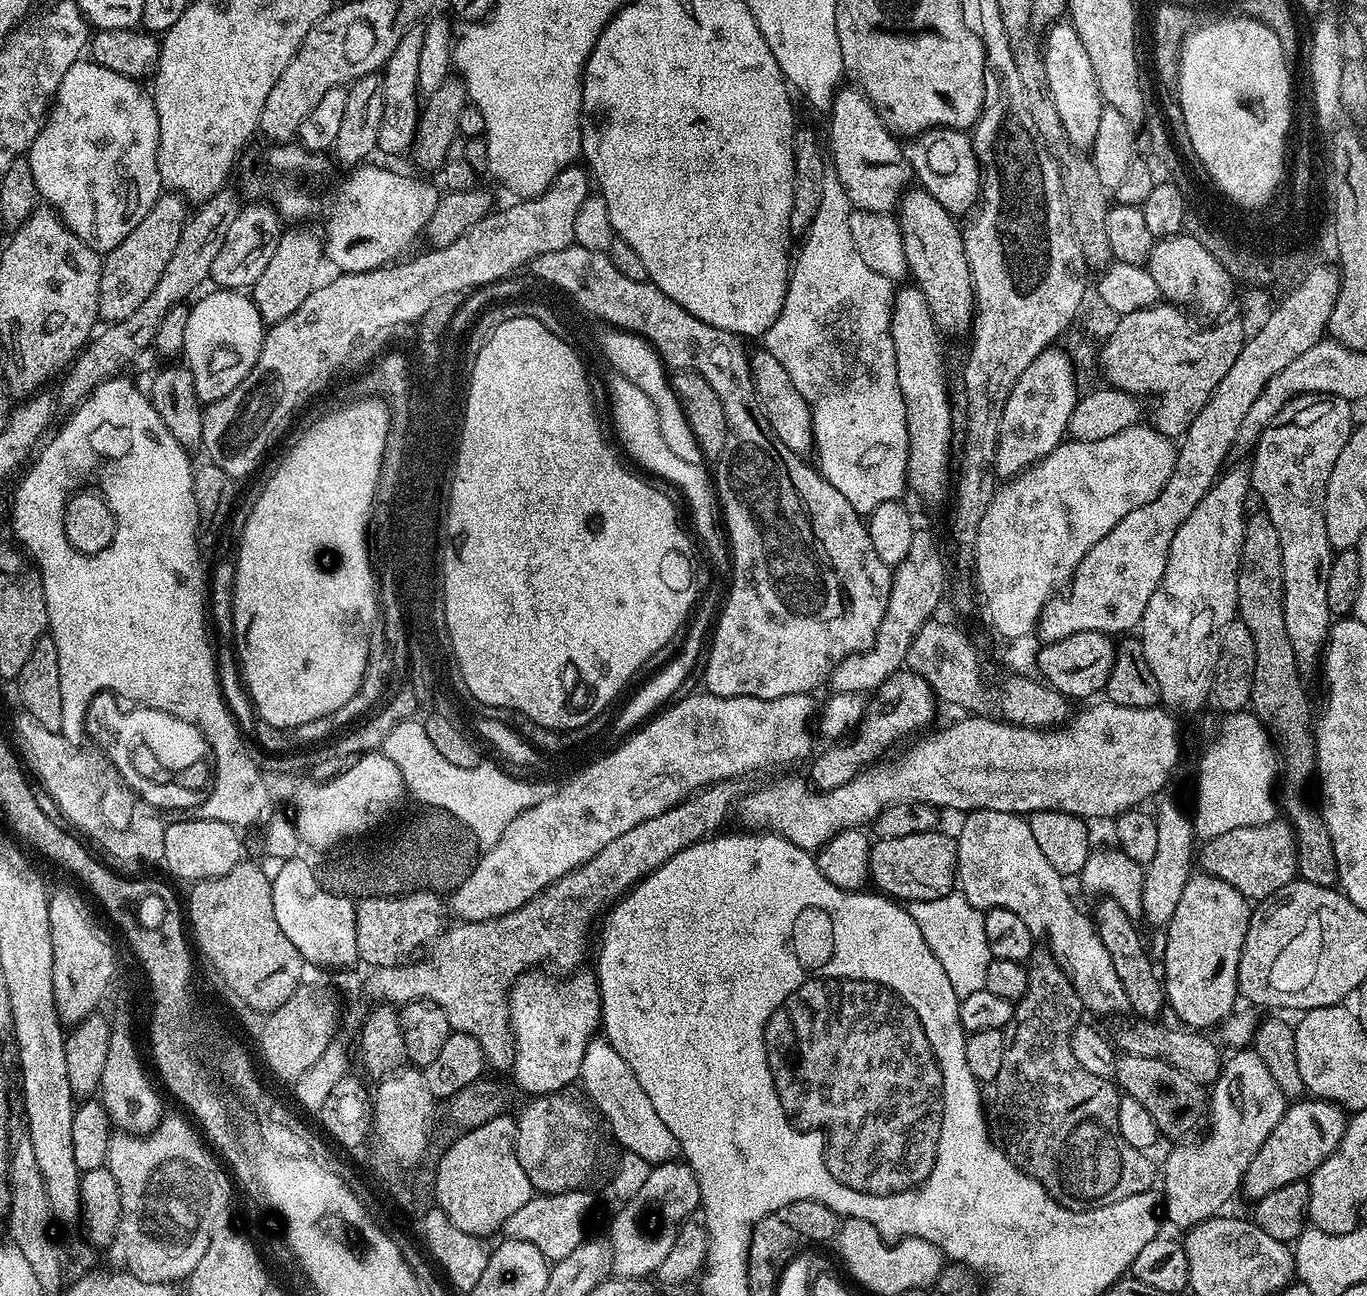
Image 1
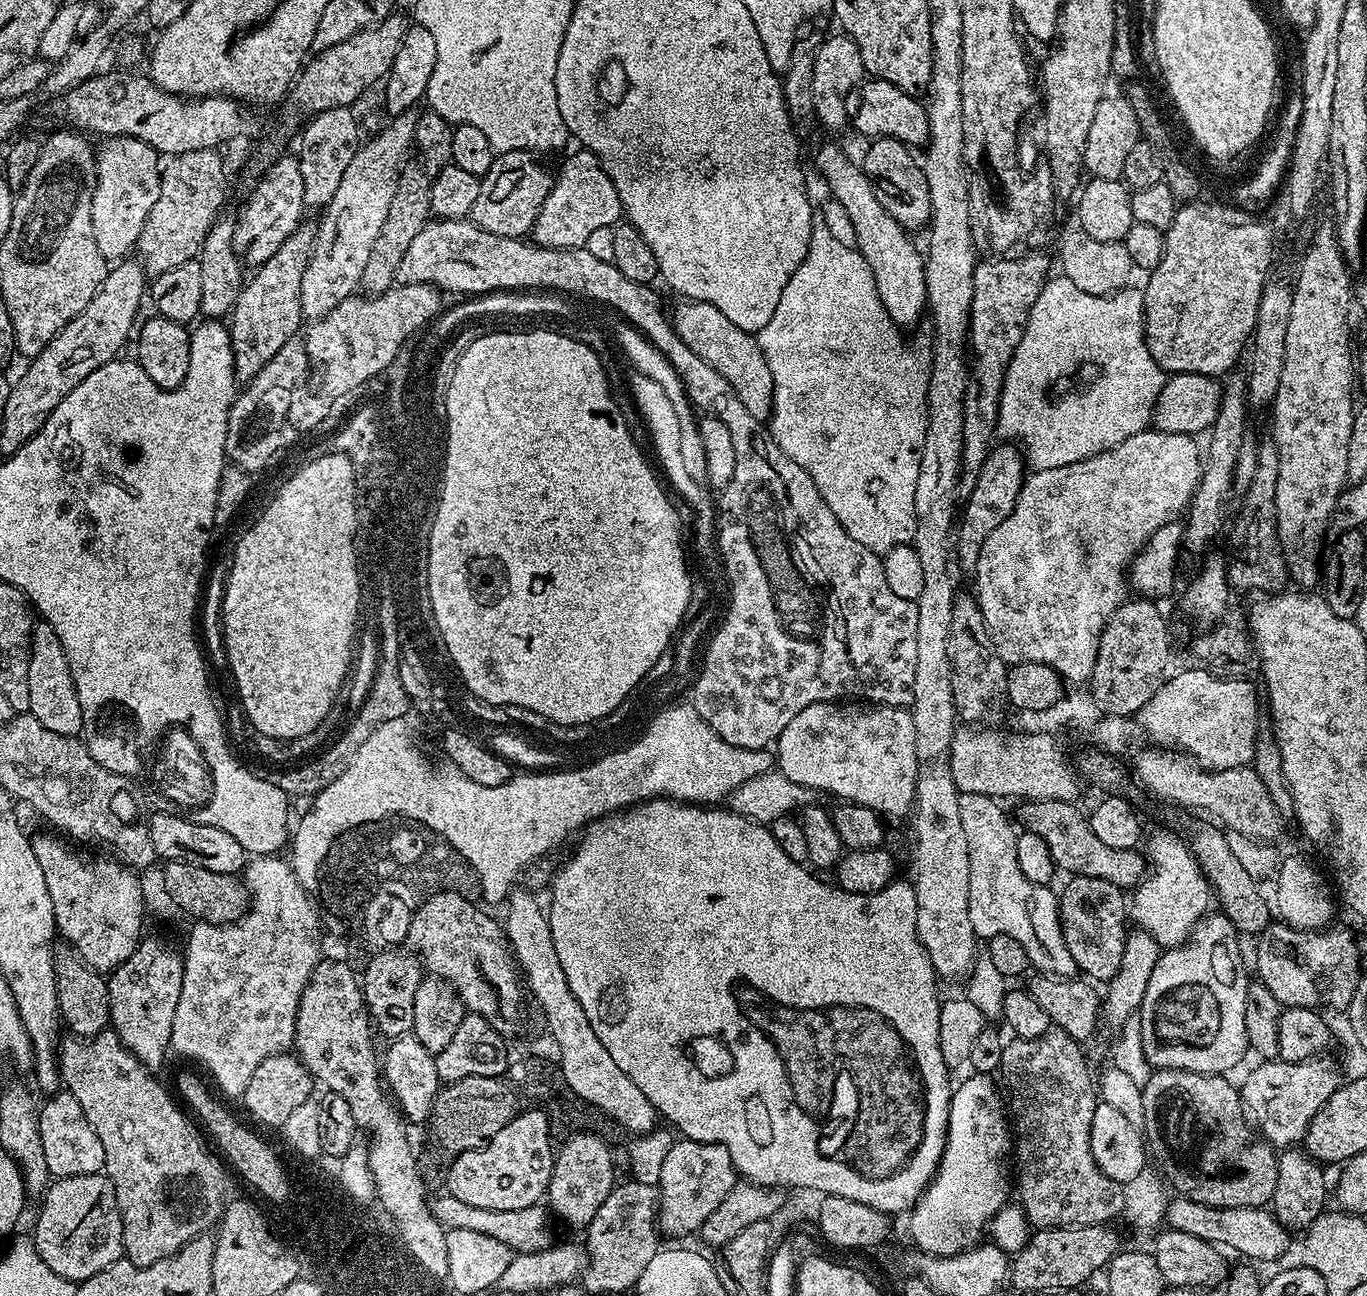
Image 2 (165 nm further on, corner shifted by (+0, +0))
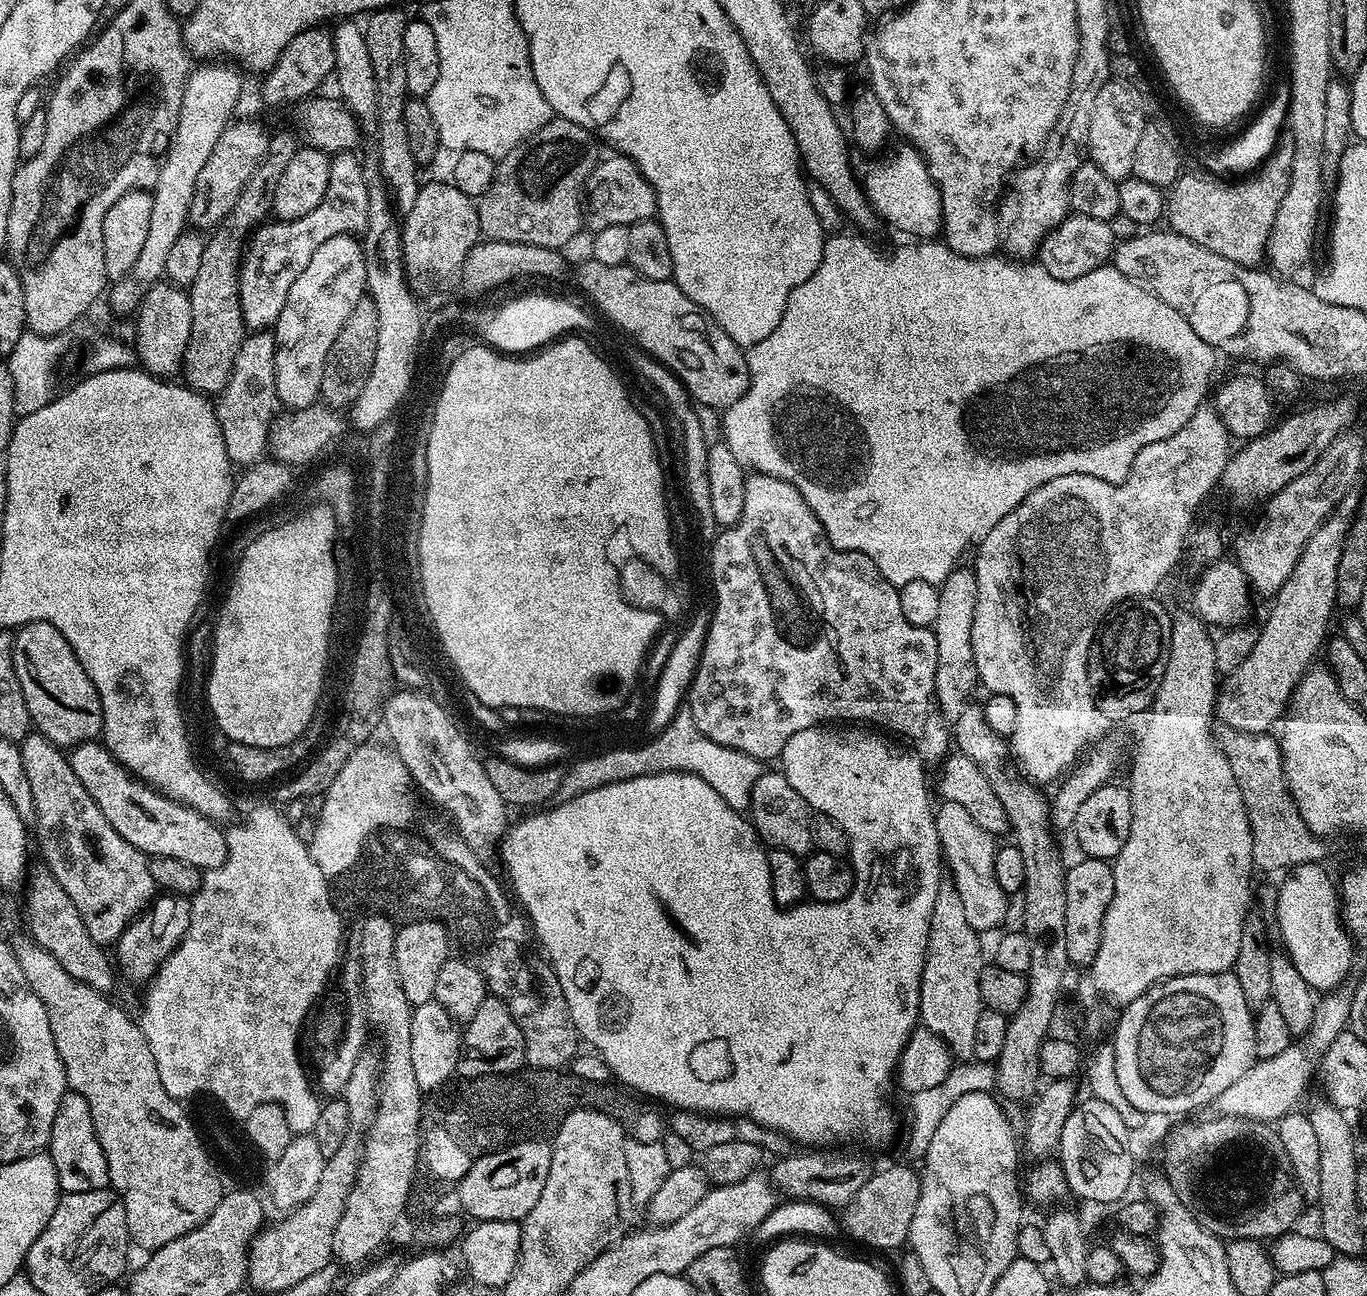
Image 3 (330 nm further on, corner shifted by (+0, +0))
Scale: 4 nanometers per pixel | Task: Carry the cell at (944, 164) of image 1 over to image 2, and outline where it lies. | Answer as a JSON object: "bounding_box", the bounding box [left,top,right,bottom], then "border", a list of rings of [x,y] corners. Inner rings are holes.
{"bounding_box":[844,79,928,146],"border":[[[865,79],[848,93],[844,105],[848,111],[851,127],[857,128],[867,138],[892,136],[898,142],[909,146],[927,145],[928,143],[928,109],[920,104],[911,92],[903,92],[885,80]]]}

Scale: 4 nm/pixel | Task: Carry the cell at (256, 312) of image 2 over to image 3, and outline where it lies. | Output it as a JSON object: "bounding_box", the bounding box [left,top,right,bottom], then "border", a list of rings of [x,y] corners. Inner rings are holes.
{"bounding_box":[215,330,278,465],"border":[[[256,330],[245,335],[242,346],[238,346],[238,354],[234,354],[234,366],[228,384],[215,401],[222,442],[226,442],[226,454],[233,465],[254,464],[265,455],[269,445],[270,429],[274,423],[272,411],[278,408],[274,374],[275,353],[276,338],[271,331]]]}

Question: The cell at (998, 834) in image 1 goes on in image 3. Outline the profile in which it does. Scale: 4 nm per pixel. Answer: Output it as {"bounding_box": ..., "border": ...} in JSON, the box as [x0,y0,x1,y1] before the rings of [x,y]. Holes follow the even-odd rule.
{"bounding_box":[935,801,1009,934],"border":[[[943,801],[935,809],[936,829],[942,849],[942,860],[952,871],[951,883],[955,884],[958,890],[958,898],[962,898],[962,906],[966,910],[966,918],[970,926],[978,934],[985,934],[991,928],[996,928],[1008,916],[1009,893],[998,886],[998,878],[994,878],[994,858],[998,847],[997,837],[991,836],[963,806],[958,802]]]}

